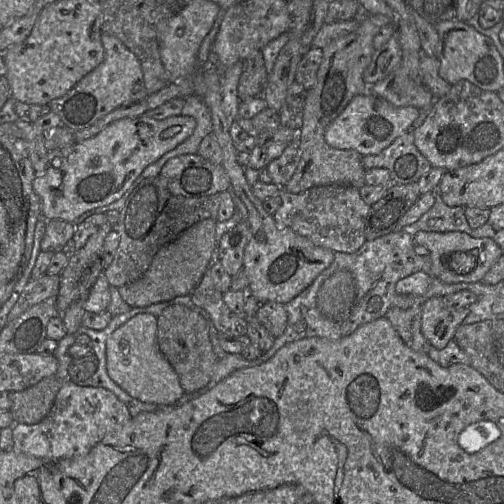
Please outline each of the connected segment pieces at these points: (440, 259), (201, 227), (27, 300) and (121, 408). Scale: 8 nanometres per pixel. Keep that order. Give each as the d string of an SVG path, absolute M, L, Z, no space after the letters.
M419 231L413 236L413 242L428 249L431 258L430 276L447 284L481 282L487 271L503 254L492 238L473 238L465 232Z
M216 219L199 221L162 246L141 278L117 287L122 299L131 307L144 307L191 294L200 283L212 257L216 244L216 222Z
M43 275L38 279L29 280L21 291L16 303L7 316L7 322L14 320L33 305L57 295L59 290L59 275Z
M71 380L62 382L50 413L37 424L14 423L13 449L28 456L48 459L71 459L86 455L104 436L128 422L128 408L103 387L79 386Z

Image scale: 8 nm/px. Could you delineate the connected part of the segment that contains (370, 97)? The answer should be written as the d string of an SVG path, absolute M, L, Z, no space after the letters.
M368 91L352 98L345 109L326 128L325 142L332 148L354 150L362 156L376 155L387 148L397 137L412 130L414 121L419 117L419 109L413 106L397 107L386 99Z

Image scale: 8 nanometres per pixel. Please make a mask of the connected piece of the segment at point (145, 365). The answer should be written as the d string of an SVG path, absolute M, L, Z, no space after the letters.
M142 312L114 330L106 340L106 369L109 378L132 398L169 406L183 395L178 375L161 353L157 343L157 317Z

